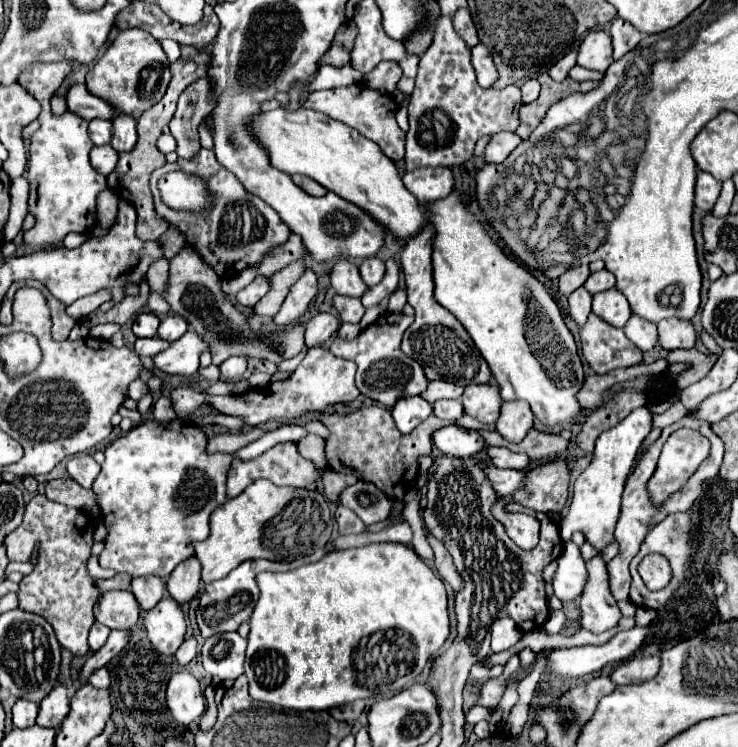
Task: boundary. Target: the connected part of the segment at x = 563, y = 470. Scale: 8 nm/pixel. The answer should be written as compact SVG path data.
M556 458L556 462L548 462L534 470L528 470L528 474L530 476L526 478L524 488L520 488L514 496L498 500L498 504L492 508L494 518L496 512L502 510L510 500L538 512L560 512L564 508L570 484L570 470L566 466L566 460Z

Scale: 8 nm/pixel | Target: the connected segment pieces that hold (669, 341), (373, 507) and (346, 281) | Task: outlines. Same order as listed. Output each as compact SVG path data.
M678 318L660 320L658 334L660 334L660 346L666 350L694 348L696 344L696 332L690 320L678 320Z
M358 480L356 484L352 484L340 492L338 506L346 506L352 512L356 512L358 518L368 526L368 524L382 522L388 518L392 500L372 482Z
M342 258L334 264L332 274L330 274L330 282L332 282L332 288L338 294L344 294L344 296L362 298L364 292L368 290L368 286L364 284L358 268L352 262L348 262L346 258Z

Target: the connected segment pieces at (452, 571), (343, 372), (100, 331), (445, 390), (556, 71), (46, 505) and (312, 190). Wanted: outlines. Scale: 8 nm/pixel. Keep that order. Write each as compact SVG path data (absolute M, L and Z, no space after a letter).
M428 536L428 544L430 544L432 550L434 550L434 564L436 564L438 574L440 574L446 582L450 582L450 586L458 592L458 590L462 588L462 578L460 578L458 570L456 570L454 564L452 564L452 556L450 556L448 550L444 548L444 544L442 544L440 540L436 540L434 536Z
M310 348L306 358L300 362L300 366L292 372L292 376L284 382L270 382L266 386L250 388L248 392L240 396L208 396L200 390L182 386L172 392L172 406L178 416L188 416L192 414L198 406L210 404L222 414L230 416L242 416L246 418L248 426L262 424L266 420L274 418L298 418L304 414L322 414L330 410L336 404L346 404L358 398L358 388L354 384L354 374L356 374L356 364L344 358L334 356L328 348Z
M98 324L98 326L94 326L94 328L90 330L90 336L110 340L112 334L116 334L118 330L120 330L120 326L116 326L116 324Z
M430 382L426 392L422 394L428 402L436 402L436 400L442 400L442 398L460 398L464 394L464 388L458 386L458 384L450 384L450 382Z
M572 50L572 52L568 52L562 60L558 60L550 70L548 70L548 74L550 74L550 78L554 78L556 82L562 82L566 76L568 76L568 72L570 72L570 68L576 64L576 50Z
M36 494L26 506L22 524L14 532L10 532L4 540L8 560L18 562L28 562L34 544L40 544L38 566L34 566L32 574L24 576L22 580L18 592L20 600L18 608L44 616L52 624L58 642L76 656L84 656L90 650L86 638L88 628L96 622L92 608L98 602L98 598L108 590L128 590L132 580L126 573L118 573L115 577L105 580L96 580L88 576L86 560L90 556L90 548L94 542L92 534L94 534L92 522L78 508L68 508L64 504L50 502L44 494Z
M294 174L292 176L292 180L294 180L294 184L298 184L304 192L308 192L308 194L314 194L314 196L324 196L328 190L326 188L322 188L316 180L310 180L310 178L306 178L306 176L298 176L298 174Z

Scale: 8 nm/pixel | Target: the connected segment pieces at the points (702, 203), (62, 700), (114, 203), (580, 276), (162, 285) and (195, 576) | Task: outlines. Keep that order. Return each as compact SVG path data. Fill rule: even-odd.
M698 170L698 180L696 180L696 206L710 212L720 196L722 184L708 172Z
M56 686L42 702L40 702L40 710L38 710L38 718L36 724L44 726L44 728L54 728L58 730L60 724L64 722L64 718L70 712L70 700L68 700L68 690L66 686Z
M106 190L98 196L98 228L106 228L112 226L116 222L116 214L118 214L118 196L114 196L114 192Z
M578 266L578 268L570 268L568 272L564 272L560 278L558 278L558 292L568 296L572 294L576 288L580 288L586 278L590 276L590 270L588 266Z
M158 260L156 264L152 264L148 274L146 274L146 280L148 280L150 290L164 294L166 292L166 280L168 280L168 260Z
M192 556L192 558L184 560L182 564L178 564L178 568L166 580L168 592L178 604L186 604L186 602L194 600L196 594L200 592L200 570L202 570L202 566L200 566L198 558Z

